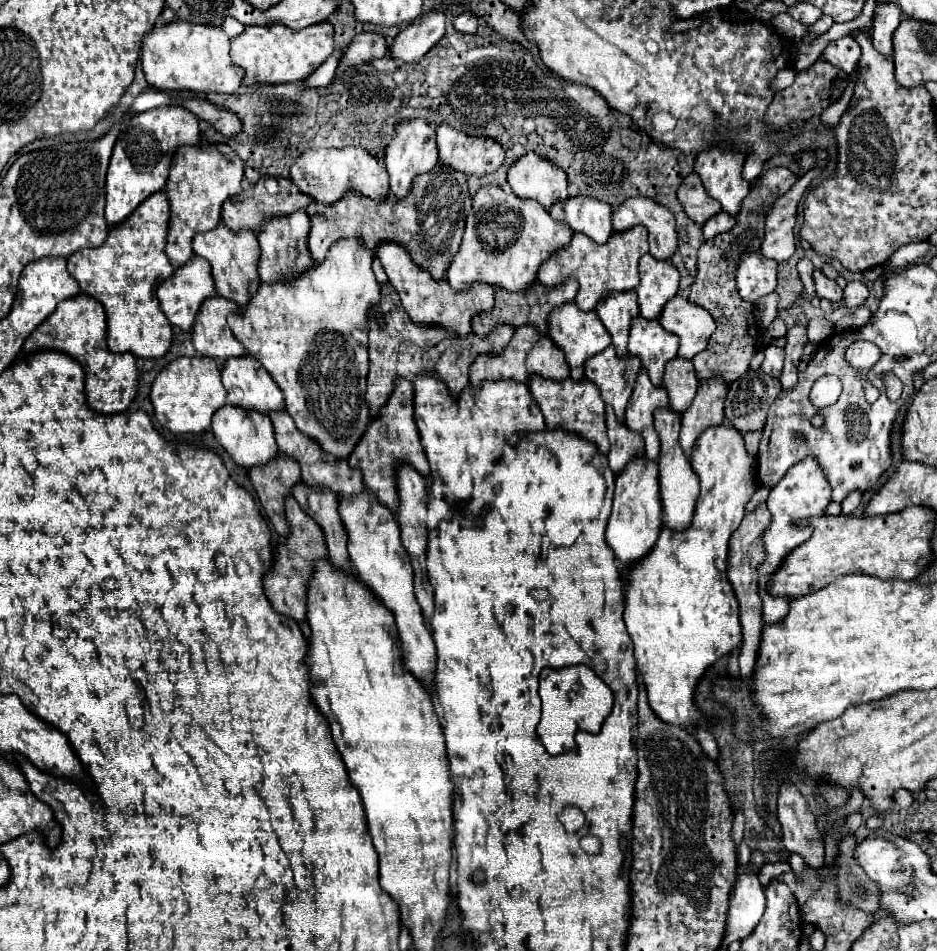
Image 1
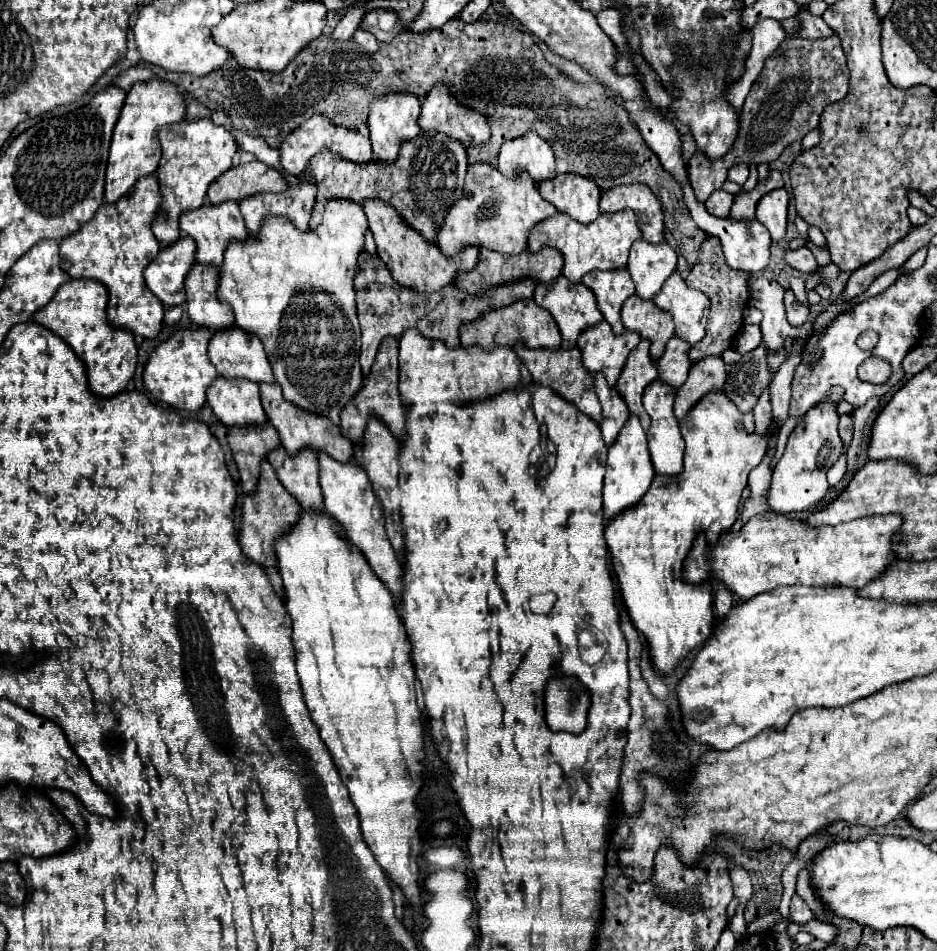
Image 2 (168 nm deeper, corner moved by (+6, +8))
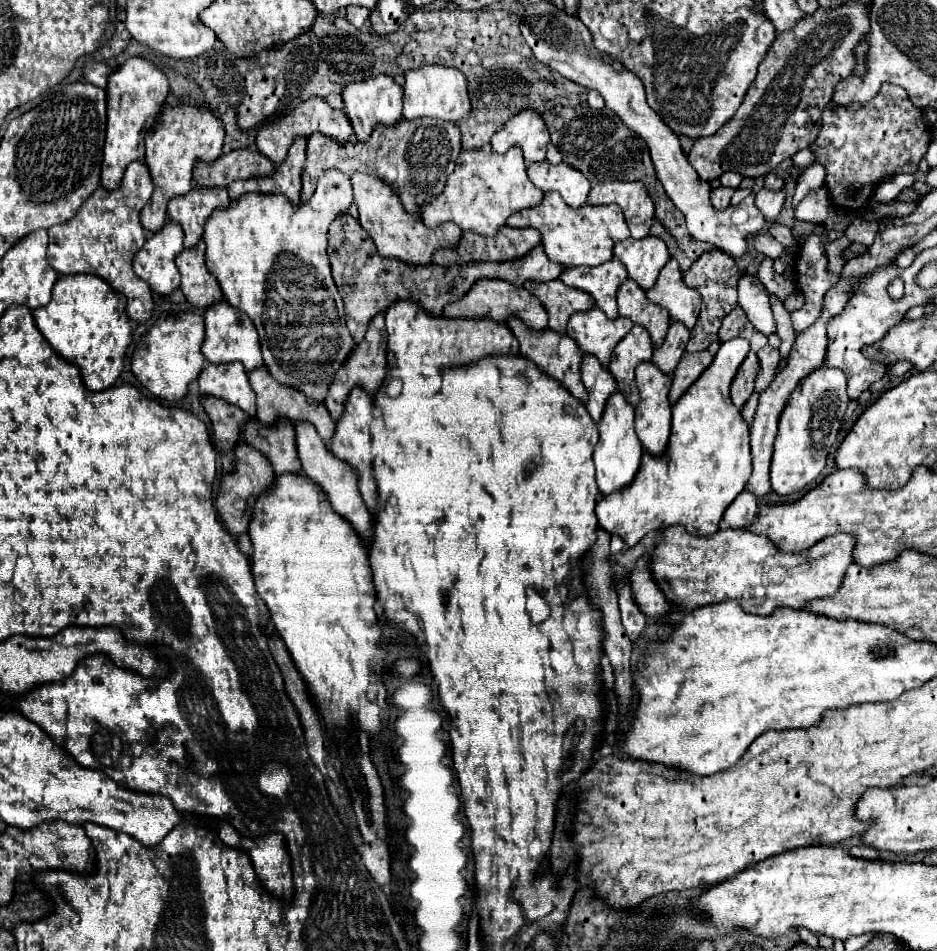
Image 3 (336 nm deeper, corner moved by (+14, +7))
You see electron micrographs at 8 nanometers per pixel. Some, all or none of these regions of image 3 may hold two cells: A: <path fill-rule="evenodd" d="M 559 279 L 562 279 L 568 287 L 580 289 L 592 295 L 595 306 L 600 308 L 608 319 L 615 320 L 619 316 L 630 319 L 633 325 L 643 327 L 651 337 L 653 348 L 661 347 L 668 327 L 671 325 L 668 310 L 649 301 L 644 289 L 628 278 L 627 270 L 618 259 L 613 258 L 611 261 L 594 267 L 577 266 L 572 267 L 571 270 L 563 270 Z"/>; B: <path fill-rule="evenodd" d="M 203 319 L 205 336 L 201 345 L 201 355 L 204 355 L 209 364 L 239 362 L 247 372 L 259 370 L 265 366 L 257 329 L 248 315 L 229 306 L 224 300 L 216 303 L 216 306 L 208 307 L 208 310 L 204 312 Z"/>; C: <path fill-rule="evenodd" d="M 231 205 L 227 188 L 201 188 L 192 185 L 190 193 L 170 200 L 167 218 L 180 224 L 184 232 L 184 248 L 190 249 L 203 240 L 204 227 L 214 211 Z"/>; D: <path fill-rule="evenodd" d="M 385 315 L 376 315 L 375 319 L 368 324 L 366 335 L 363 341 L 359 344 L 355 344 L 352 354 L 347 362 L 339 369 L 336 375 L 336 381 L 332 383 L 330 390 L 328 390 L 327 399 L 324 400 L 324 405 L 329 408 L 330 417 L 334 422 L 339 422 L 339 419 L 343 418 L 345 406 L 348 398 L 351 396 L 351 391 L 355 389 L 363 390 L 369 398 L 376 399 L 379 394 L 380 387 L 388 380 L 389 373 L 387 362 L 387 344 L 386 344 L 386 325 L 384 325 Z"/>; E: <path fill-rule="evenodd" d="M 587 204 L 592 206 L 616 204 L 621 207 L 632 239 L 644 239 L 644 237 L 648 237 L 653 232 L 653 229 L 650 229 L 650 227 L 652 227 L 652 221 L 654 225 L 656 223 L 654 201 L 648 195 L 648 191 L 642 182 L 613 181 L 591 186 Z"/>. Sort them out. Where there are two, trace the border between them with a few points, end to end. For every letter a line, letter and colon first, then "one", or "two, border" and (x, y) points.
A: two, border (629, 278), (617, 289), (616, 308), (619, 315)
B: one
C: one
D: one
E: one

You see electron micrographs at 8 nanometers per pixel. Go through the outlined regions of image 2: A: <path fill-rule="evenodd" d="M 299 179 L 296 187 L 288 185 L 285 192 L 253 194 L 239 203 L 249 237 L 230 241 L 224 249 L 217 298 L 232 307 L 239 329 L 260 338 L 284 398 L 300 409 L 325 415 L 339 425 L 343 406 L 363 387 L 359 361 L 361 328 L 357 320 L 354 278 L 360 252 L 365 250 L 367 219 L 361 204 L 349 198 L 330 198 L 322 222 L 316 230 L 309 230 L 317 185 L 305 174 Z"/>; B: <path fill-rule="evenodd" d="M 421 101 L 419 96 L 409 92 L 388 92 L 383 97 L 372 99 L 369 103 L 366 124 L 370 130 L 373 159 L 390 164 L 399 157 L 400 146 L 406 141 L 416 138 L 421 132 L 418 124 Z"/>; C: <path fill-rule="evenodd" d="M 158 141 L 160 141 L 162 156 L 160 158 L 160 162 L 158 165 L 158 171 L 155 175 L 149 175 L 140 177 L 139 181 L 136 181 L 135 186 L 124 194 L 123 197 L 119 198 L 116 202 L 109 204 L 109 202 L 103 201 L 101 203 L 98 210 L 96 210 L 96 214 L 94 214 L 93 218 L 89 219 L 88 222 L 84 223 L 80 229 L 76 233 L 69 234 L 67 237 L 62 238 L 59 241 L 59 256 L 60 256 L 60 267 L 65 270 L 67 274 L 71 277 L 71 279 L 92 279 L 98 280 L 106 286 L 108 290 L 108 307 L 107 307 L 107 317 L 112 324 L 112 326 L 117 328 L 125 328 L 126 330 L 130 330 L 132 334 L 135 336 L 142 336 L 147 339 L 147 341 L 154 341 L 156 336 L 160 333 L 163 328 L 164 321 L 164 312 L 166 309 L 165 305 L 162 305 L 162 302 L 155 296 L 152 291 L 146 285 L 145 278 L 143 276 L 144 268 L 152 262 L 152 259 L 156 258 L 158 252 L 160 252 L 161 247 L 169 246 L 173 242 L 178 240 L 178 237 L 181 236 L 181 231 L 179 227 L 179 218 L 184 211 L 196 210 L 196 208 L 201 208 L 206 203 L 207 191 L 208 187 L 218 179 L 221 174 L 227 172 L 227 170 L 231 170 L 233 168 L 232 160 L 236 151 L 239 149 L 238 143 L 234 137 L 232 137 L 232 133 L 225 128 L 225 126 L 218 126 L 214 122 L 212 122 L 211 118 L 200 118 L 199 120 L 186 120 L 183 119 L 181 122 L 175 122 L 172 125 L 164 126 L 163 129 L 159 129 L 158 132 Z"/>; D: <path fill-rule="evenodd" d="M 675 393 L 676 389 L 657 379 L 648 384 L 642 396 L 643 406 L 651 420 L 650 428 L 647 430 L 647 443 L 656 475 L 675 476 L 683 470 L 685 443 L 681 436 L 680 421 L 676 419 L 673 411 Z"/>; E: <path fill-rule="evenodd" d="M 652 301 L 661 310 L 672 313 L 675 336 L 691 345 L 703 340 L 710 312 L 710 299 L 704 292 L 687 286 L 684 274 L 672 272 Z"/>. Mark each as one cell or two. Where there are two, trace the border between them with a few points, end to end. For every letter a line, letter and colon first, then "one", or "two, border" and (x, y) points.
A: two, border (308, 230), (293, 225), (284, 216), (269, 214), (261, 222), (258, 232), (249, 235)
B: one
C: two, border (156, 174), (161, 201), (151, 222), (150, 229), (161, 246)
D: one
E: one

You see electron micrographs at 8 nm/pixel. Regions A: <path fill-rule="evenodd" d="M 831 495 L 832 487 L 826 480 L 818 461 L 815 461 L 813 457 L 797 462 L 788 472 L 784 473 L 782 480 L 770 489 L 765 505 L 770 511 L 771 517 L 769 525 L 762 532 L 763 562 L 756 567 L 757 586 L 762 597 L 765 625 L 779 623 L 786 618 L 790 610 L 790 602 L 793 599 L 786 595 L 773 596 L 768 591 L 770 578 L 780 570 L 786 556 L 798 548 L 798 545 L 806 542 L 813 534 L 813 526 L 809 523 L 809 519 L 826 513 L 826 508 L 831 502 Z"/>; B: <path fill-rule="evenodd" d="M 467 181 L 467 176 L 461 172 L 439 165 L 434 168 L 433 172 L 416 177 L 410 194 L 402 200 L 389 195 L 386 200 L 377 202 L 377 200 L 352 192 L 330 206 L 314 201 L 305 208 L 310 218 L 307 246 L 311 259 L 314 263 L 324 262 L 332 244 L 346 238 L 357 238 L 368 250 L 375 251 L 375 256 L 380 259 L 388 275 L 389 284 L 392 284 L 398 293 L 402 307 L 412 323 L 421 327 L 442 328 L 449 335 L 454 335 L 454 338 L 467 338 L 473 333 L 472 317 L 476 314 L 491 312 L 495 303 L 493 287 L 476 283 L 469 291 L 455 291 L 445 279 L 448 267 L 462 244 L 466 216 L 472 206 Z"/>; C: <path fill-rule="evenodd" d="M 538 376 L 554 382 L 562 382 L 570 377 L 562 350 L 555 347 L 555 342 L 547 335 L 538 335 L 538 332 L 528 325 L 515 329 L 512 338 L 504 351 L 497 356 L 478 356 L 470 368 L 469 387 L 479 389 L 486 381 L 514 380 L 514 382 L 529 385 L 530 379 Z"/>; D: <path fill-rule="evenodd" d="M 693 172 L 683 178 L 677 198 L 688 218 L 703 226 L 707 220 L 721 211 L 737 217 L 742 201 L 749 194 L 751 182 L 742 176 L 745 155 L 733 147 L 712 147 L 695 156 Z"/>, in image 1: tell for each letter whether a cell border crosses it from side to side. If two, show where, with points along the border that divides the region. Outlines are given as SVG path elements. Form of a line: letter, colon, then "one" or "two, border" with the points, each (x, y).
A: one
B: two, border (375, 251), (382, 242), (393, 241), (399, 244), (410, 258), (434, 279), (445, 279)
C: one
D: two, border (693, 172), (699, 177), (705, 191), (719, 203), (722, 210)

